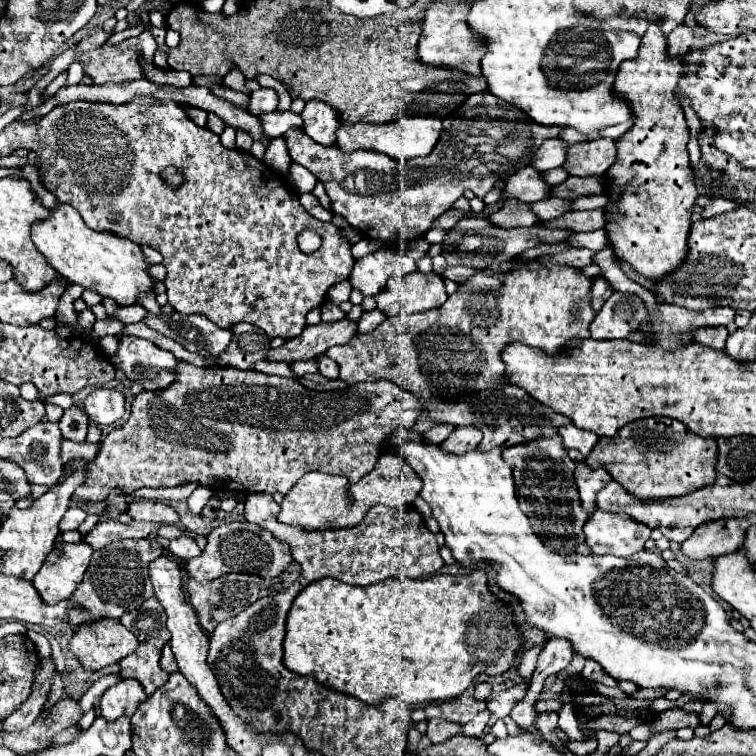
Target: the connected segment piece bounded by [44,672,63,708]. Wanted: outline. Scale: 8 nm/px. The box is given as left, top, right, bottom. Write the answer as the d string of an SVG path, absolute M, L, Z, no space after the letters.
M56 672L56 675L54 677L48 699L44 705L46 708L51 708L54 706L54 703L57 703L60 700L60 697L63 693L63 683L61 680L61 675L59 672Z

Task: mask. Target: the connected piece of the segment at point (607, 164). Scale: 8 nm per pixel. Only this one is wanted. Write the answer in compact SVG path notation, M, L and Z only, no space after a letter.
M596 139L586 143L574 143L566 157L566 171L570 175L588 177L588 175L604 175L616 161L616 141L612 139Z

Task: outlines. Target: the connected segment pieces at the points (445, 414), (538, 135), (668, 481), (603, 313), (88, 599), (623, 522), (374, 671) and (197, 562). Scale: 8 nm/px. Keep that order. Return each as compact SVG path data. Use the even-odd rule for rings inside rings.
M178 361L176 365L176 371L174 371L174 381L160 389L160 391L142 391L134 397L132 401L132 413L130 413L130 419L110 431L106 435L106 439L102 441L102 447L100 447L100 453L96 455L96 459L90 463L90 471L88 471L88 477L86 481L78 487L78 491L72 495L74 501L102 501L108 497L108 493L114 489L114 487L120 487L124 489L126 493L132 493L140 487L176 487L176 485L184 485L184 483L198 483L198 485L204 485L204 487L210 487L210 489L228 489L228 491L242 491L242 493L286 493L292 489L292 485L308 471L322 471L322 473L332 473L332 475L346 475L350 479L350 483L356 483L358 479L362 479L370 469L374 469L374 463L378 461L380 457L380 449L384 447L384 441L386 437L394 431L394 429L400 429L400 427L414 427L418 419L422 417L430 417L434 423L454 423L454 425L474 425L482 431L490 431L490 435L484 435L484 439L480 441L480 447L478 449L492 449L492 447L510 447L514 443L528 443L530 439L536 439L536 437L550 437L550 435L556 435L558 433L558 427L570 423L570 419L566 415L560 415L560 413L554 413L550 411L550 407L542 407L542 403L538 403L536 399L530 399L530 395L526 395L526 391L522 391L520 387L514 387L510 383L502 385L500 389L486 389L486 391L478 391L478 397L476 399L470 399L470 397L462 397L462 401L452 401L452 399L434 399L434 401L422 401L418 399L412 391L406 391L406 389L400 389L396 383L392 381L386 381L386 379L380 379L380 381L368 381L368 383L356 383L352 387L346 387L342 391L312 391L312 389L306 389L298 379L288 379L288 377L278 377L278 375L268 375L268 373L262 373L262 371L242 371L242 369L236 369L236 367L196 367L188 361ZM492 417L496 419L502 419L498 423L492 423ZM508 427L512 429L512 435L506 435Z
M446 117L446 129L440 135L440 143L434 145L434 151L426 157L410 159L408 163L400 163L384 153L378 151L342 151L338 145L326 147L316 143L312 137L304 133L304 129L290 129L284 137L292 155L292 161L306 167L310 173L314 173L326 187L326 195L330 197L332 213L342 215L355 229L360 229L366 237L378 239L384 243L376 253L370 257L362 257L356 261L350 283L352 287L358 287L364 295L376 295L382 291L386 281L394 275L402 277L412 271L416 271L416 261L408 257L410 243L416 239L422 239L424 233L432 227L432 223L446 213L456 199L462 197L462 193L470 187L478 199L484 199L484 195L492 189L496 179L508 179L518 169L530 165L532 155L538 151L540 143L548 137L556 137L564 127L546 127L534 121L504 121L504 119L468 119L468 117ZM398 237L406 241L406 245L399 244Z
M648 417L624 425L614 437L600 437L586 463L602 465L614 481L640 499L664 499L696 491L716 479L716 441L694 435L670 417Z
M614 291L590 325L594 339L622 339L638 331L648 317L644 301L634 293Z
M122 539L110 543L94 551L94 559L86 571L86 579L70 599L82 603L82 607L90 607L94 615L122 617L124 611L134 611L142 607L142 603L152 595L148 563L160 557L162 553L162 547L156 541L148 539Z
M596 509L584 525L586 543L596 555L630 557L644 551L644 543L650 539L650 527L630 519L626 513L608 513Z
M472 571L468 575L434 575L428 579L408 579L408 577L390 577L382 583L374 583L368 587L358 587L358 585L348 585L340 579L334 577L324 577L320 581L310 583L308 587L304 587L298 597L292 603L292 609L288 611L288 619L286 619L286 643L284 643L284 665L298 673L298 675L314 675L320 683L328 685L330 689L338 689L346 695L354 695L360 701L368 703L368 705L378 705L384 697L388 695L396 695L402 701L406 701L408 705L416 707L422 703L442 703L442 701L450 701L458 695L462 695L472 679L480 673L486 675L500 675L506 673L512 665L514 659L522 655L522 647L524 647L524 637L520 633L520 629L514 625L514 621L504 621L504 603L490 593L488 589L488 575L486 571Z
M248 521L222 523L212 529L212 533L206 537L206 541L208 541L208 545L202 551L202 555L186 561L188 575L200 583L212 581L226 573L254 573L254 575L272 579L272 577L280 575L286 565L292 563L290 547L286 543L276 541L274 535L270 535L270 531L266 531L262 527L254 527Z

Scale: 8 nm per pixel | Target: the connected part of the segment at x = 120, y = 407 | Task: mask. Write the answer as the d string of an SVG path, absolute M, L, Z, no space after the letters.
M98 387L86 397L86 415L98 425L110 425L122 419L126 411L126 395L116 387Z

